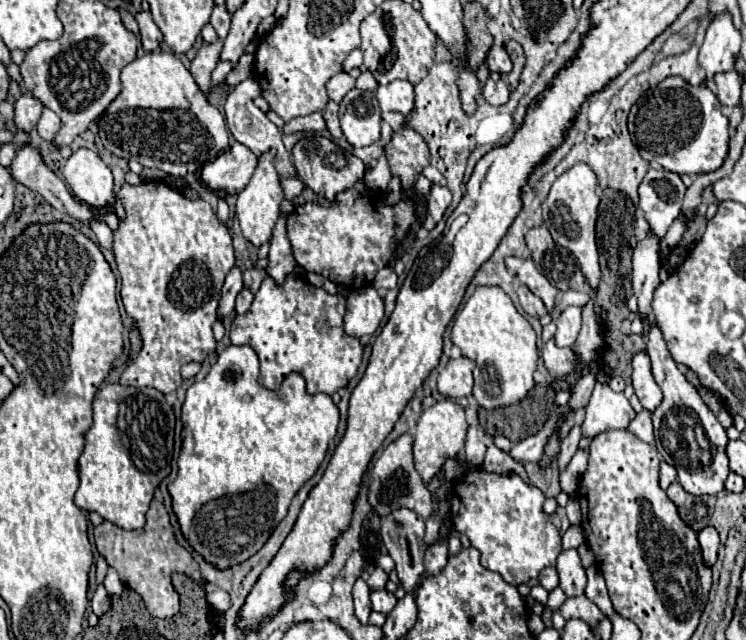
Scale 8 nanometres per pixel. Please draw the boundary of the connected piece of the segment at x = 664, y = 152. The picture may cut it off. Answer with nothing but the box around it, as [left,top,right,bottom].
[630,77,728,175]

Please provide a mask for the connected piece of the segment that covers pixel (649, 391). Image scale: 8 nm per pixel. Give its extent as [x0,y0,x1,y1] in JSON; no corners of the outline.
[630,351,662,411]

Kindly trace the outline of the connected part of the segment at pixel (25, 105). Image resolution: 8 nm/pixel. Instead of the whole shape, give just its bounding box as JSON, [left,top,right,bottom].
[14,95,44,131]

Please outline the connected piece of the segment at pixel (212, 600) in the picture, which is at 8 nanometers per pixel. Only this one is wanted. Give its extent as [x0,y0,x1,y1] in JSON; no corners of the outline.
[208,587,230,613]

